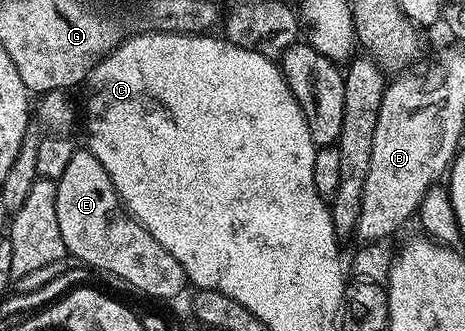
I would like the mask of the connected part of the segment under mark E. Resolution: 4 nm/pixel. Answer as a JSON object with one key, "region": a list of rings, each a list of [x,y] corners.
{"region":[[[88,148],[74,149],[71,160],[63,176],[55,179],[57,195],[55,212],[59,216],[59,233],[70,255],[81,262],[102,270],[105,274],[114,274],[121,282],[134,286],[141,294],[149,298],[173,298],[184,286],[187,286],[185,270],[147,232],[131,217],[129,211],[121,205],[121,197],[111,184],[111,176],[95,160]]]}

